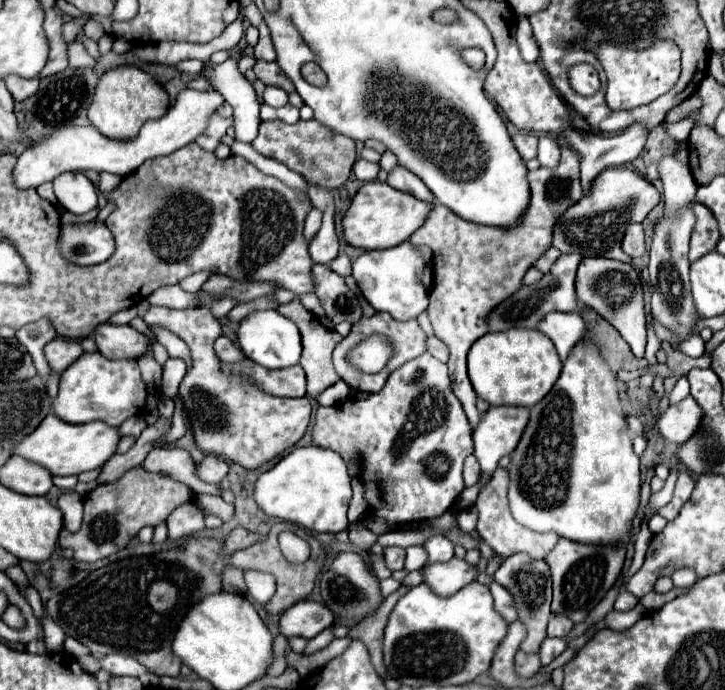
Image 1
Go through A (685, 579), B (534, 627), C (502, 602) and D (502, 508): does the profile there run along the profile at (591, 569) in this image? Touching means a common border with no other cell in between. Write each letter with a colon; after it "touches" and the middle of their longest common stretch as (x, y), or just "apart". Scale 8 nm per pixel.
A: apart
B: touches (551, 585)
C: apart
D: touches (552, 548)

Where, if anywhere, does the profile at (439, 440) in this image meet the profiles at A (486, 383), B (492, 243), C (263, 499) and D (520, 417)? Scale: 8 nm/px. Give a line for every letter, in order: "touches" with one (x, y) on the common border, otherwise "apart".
A: apart
B: touches (457, 397)
C: touches (333, 450)
D: touches (473, 441)

